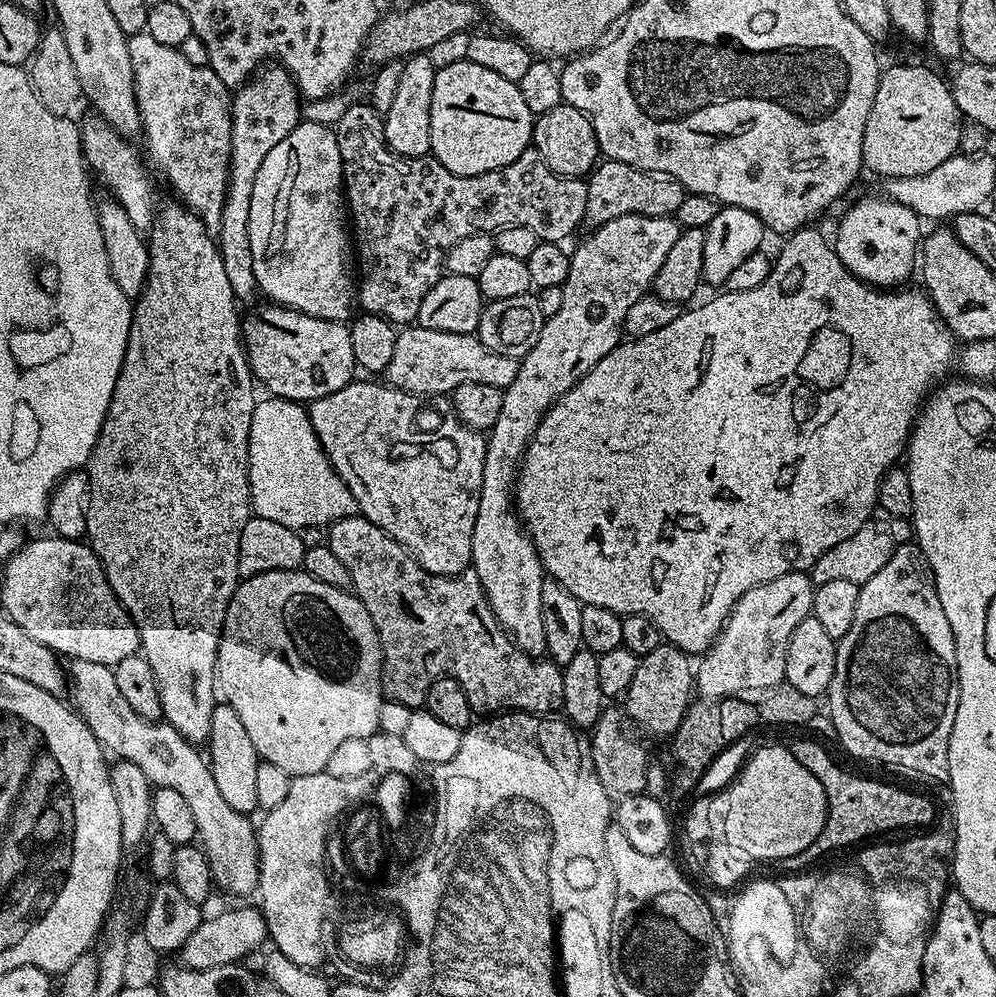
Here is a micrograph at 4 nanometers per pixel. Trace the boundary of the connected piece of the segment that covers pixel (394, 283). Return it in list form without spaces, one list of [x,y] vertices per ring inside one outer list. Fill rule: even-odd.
[[[357,102],[352,104],[350,110],[346,110],[346,114],[342,114],[342,118],[334,126],[334,131],[338,138],[338,154],[342,154],[346,208],[350,213],[350,228],[354,233],[354,252],[358,257],[358,304],[359,307],[364,307],[361,309],[365,313],[380,316],[394,326],[408,326],[415,321],[418,306],[422,306],[422,298],[426,298],[430,286],[434,286],[444,272],[444,253],[450,246],[454,246],[454,242],[462,242],[462,238],[470,238],[470,234],[478,234],[479,232],[495,234],[501,228],[509,228],[510,226],[526,226],[526,230],[534,230],[537,241],[540,242],[564,242],[564,239],[576,227],[581,227],[584,221],[586,202],[588,201],[587,183],[579,176],[559,176],[554,170],[550,170],[550,166],[546,166],[546,162],[540,157],[534,146],[530,146],[525,152],[518,154],[518,158],[514,158],[514,162],[510,162],[510,166],[502,166],[498,170],[490,170],[486,174],[459,176],[446,170],[446,166],[442,166],[442,162],[438,162],[436,157],[431,154],[427,156],[399,156],[393,152],[382,139],[381,113],[374,111],[371,103]]]

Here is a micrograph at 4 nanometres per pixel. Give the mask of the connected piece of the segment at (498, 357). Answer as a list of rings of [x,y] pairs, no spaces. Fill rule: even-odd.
[[[408,326],[397,331],[394,358],[386,373],[387,383],[394,388],[421,398],[436,398],[439,392],[451,394],[466,382],[486,382],[486,386],[506,389],[518,374],[520,360],[490,350],[475,334],[446,334],[442,330],[426,330]]]

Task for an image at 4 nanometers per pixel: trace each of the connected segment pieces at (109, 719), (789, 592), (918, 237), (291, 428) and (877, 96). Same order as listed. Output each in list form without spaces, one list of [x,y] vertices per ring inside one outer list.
[[[73,660],[70,664],[70,696],[74,701],[74,707],[79,712],[80,717],[90,726],[94,738],[99,742],[101,748],[109,753],[113,752],[116,760],[134,762],[142,774],[156,788],[169,788],[182,794],[186,798],[191,812],[194,813],[194,822],[198,833],[199,843],[208,855],[208,861],[212,867],[212,878],[217,885],[220,884],[228,892],[233,892],[236,896],[248,896],[257,891],[260,887],[260,841],[258,839],[258,828],[255,823],[251,824],[249,817],[245,813],[234,810],[234,806],[222,798],[222,793],[218,791],[218,786],[214,782],[214,774],[211,766],[208,765],[205,753],[197,745],[191,744],[174,726],[167,722],[157,722],[142,718],[142,714],[134,714],[130,702],[126,702],[122,690],[118,690],[118,682],[114,682],[112,668],[107,664],[98,662],[82,662]]]
[[[791,572],[782,574],[782,578],[774,578],[762,586],[754,586],[754,590],[746,590],[742,598],[732,608],[724,631],[716,636],[711,648],[703,653],[704,660],[694,672],[694,688],[701,697],[712,702],[720,702],[725,698],[740,698],[744,692],[760,692],[763,688],[775,689],[785,683],[786,654],[790,646],[790,634],[798,630],[798,622],[802,622],[812,614],[812,593],[814,585],[808,572]]]
[[[868,196],[860,200],[840,220],[836,228],[834,247],[838,258],[860,280],[873,288],[892,290],[904,286],[914,276],[918,264],[918,249],[922,244],[922,221],[906,206],[887,198]]]
[[[257,399],[254,414],[250,418],[248,481],[253,513],[262,518],[270,518],[270,522],[279,522],[282,526],[297,530],[320,527],[323,529],[335,520],[357,515],[354,494],[350,494],[346,482],[342,482],[342,478],[328,461],[328,455],[322,450],[318,434],[314,432],[314,426],[308,417],[307,407],[295,400],[267,399]]]
[[[896,64],[893,68],[885,67],[880,73],[880,81],[878,82],[878,90],[874,94],[874,106],[870,106],[870,118],[866,118],[866,134],[862,138],[862,154],[864,155],[864,168],[867,171],[877,172],[881,178],[893,176],[894,178],[910,178],[918,174],[926,174],[930,170],[934,170],[934,166],[942,166],[942,162],[946,162],[951,156],[957,155],[960,144],[960,124],[962,125],[962,117],[958,106],[952,97],[952,90],[947,79],[944,80],[932,68],[927,68],[924,64]]]

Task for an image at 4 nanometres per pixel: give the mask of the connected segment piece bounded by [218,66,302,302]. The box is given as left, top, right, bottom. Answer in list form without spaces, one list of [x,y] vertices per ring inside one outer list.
[[[264,66],[247,80],[232,96],[232,133],[230,142],[230,166],[228,189],[220,211],[218,243],[222,254],[222,266],[226,266],[226,278],[234,290],[237,301],[244,302],[251,292],[257,291],[254,278],[254,254],[250,254],[250,194],[254,194],[254,178],[258,178],[258,166],[262,158],[290,134],[302,120],[302,97],[286,69]]]

